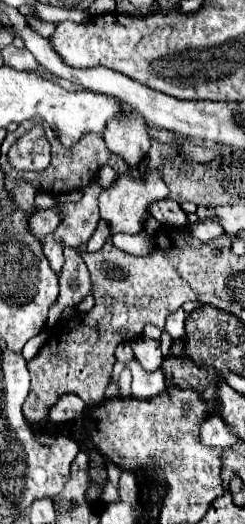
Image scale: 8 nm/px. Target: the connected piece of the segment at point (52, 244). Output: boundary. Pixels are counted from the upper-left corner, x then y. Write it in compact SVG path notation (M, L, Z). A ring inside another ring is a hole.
M47 235L47 237L43 239L43 251L45 251L47 259L49 259L49 267L51 267L51 269L57 273L57 277L59 277L59 271L61 271L61 267L63 267L63 245L59 245L59 241L53 239L53 235Z

